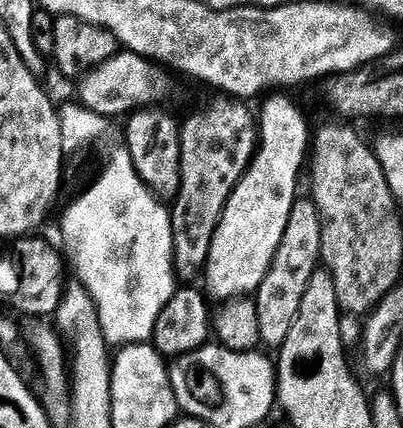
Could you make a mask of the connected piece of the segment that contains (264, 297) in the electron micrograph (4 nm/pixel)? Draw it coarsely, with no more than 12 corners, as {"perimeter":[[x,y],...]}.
{"perimeter":[[312,198],[291,209],[255,292],[261,342],[280,348],[321,263]]}

